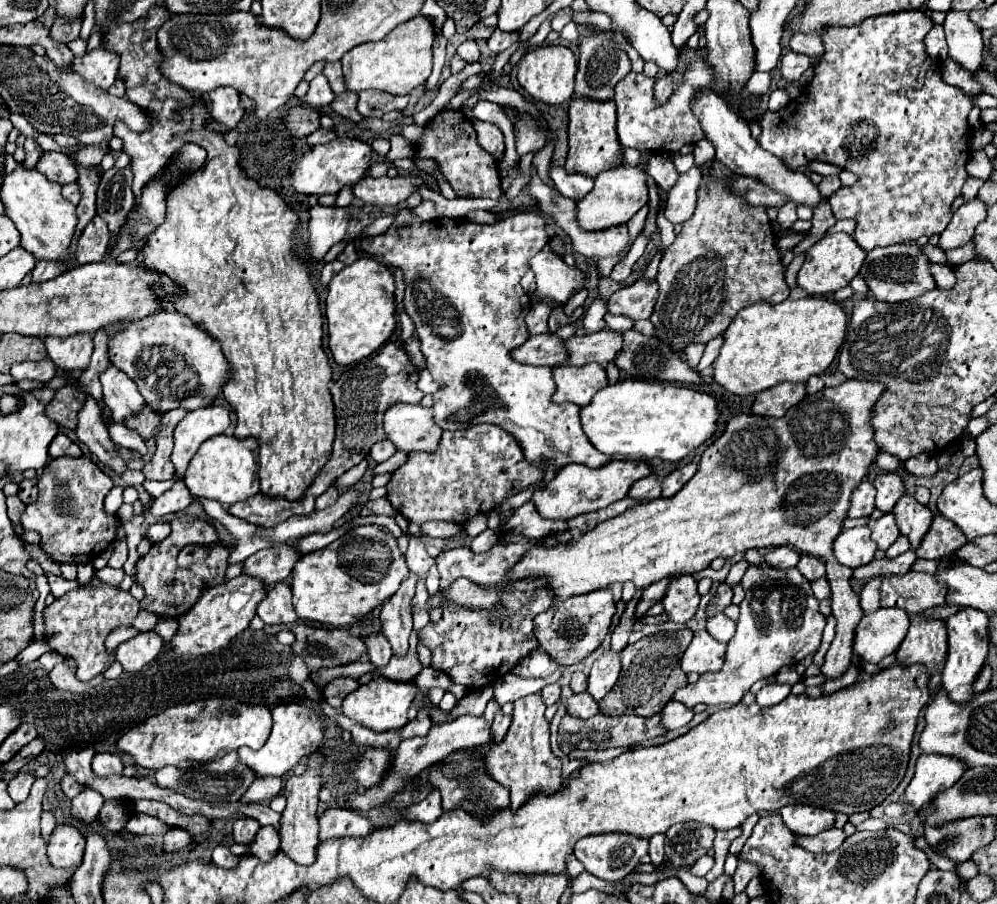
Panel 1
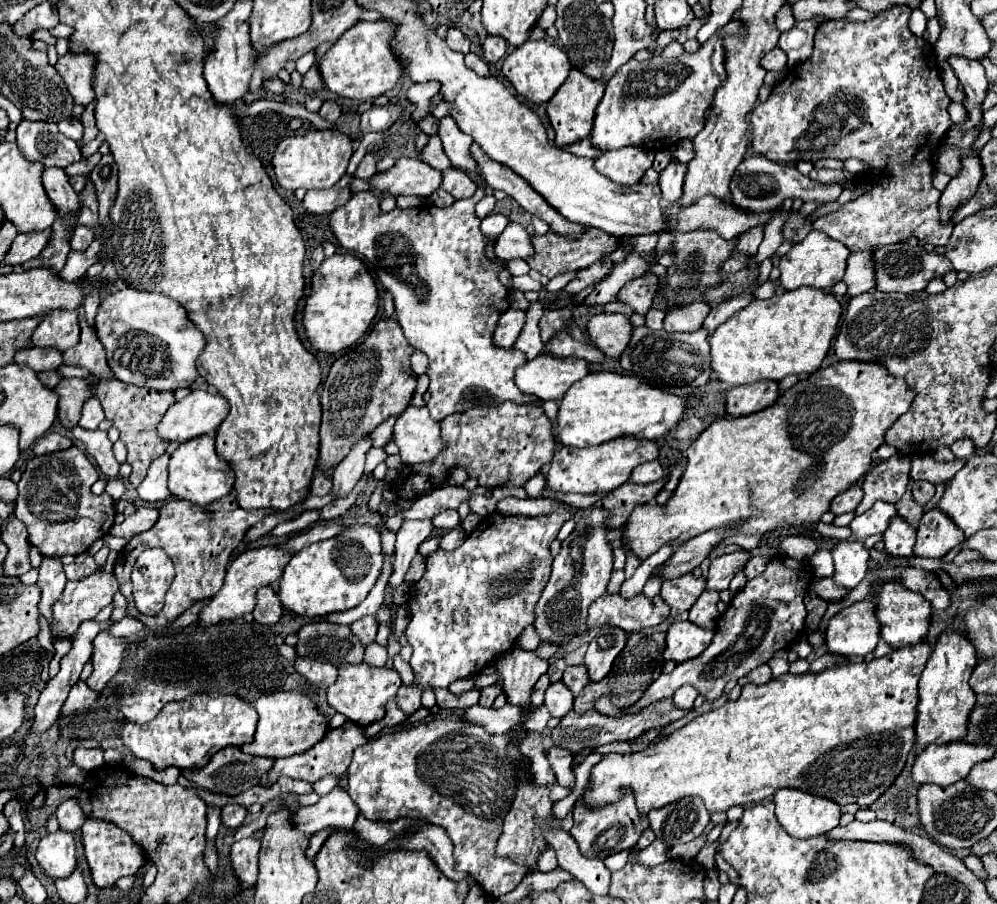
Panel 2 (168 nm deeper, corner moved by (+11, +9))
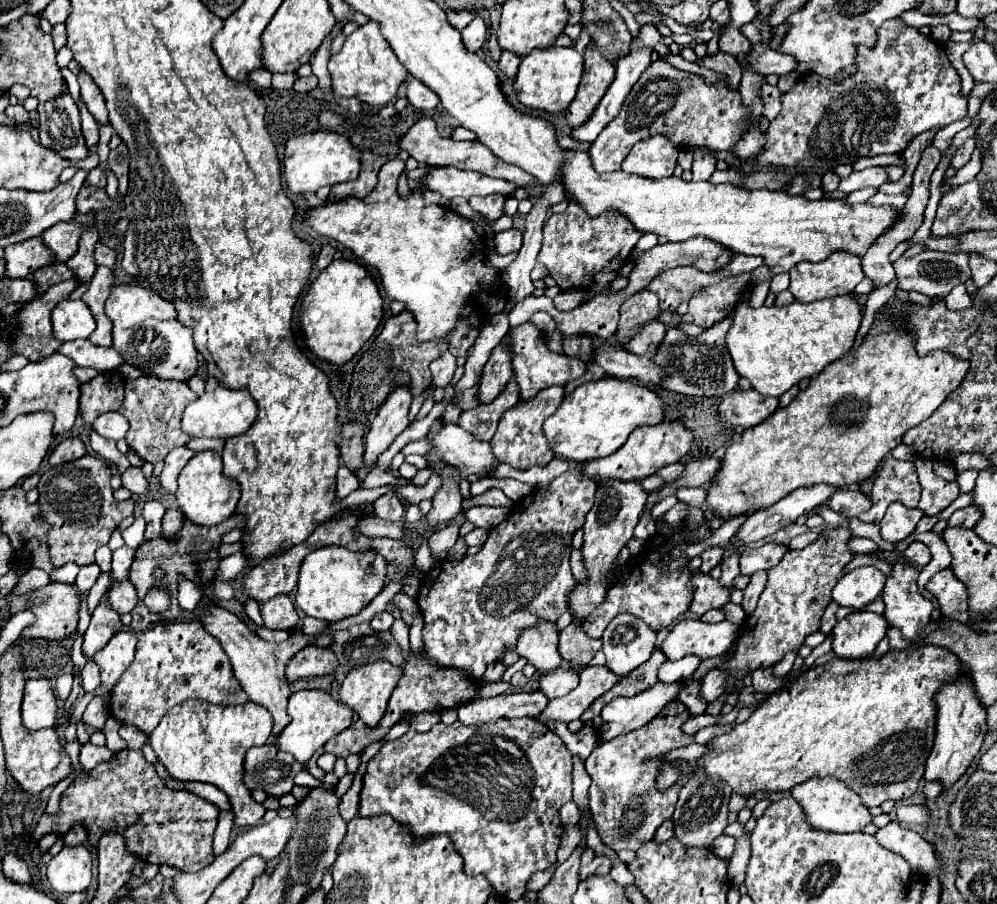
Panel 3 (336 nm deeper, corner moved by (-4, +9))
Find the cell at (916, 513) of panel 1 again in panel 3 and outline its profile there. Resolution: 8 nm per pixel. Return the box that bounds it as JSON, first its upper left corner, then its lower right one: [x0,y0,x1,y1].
[905,542,931,568]

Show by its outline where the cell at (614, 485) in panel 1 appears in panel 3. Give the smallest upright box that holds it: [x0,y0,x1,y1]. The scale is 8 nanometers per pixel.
[581,422,693,480]

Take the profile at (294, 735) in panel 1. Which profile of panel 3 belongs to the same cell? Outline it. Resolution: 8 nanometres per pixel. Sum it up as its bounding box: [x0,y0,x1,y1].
[275,690,353,764]

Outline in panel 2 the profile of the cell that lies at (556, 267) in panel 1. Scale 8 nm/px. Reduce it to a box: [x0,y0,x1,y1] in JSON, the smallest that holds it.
[494,222,532,260]

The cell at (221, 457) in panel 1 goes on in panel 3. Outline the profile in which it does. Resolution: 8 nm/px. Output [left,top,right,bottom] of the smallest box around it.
[175,450,241,526]

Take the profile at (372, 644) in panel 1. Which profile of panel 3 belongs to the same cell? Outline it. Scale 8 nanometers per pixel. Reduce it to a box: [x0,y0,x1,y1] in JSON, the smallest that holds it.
[371,612,395,630]

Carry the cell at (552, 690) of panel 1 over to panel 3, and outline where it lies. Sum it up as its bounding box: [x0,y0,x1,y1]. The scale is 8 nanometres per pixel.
[459,692,549,724]

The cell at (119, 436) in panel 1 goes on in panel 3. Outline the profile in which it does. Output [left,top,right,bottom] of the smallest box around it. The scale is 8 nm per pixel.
[93,412,129,440]

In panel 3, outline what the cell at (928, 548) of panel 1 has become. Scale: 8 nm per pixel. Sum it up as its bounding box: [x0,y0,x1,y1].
[947,506,981,530]

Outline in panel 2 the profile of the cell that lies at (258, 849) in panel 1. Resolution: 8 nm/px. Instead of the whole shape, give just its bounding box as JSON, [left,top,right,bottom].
[230,836,260,884]

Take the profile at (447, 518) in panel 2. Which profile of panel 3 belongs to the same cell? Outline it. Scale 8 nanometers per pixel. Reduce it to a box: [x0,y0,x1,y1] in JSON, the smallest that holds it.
[463,506,507,530]

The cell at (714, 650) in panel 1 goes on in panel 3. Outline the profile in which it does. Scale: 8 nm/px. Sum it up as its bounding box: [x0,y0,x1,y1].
[661,620,739,660]

